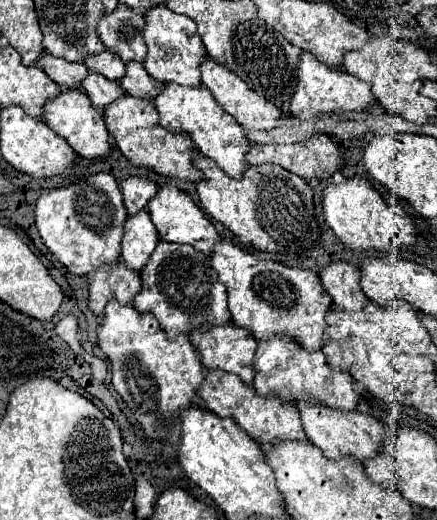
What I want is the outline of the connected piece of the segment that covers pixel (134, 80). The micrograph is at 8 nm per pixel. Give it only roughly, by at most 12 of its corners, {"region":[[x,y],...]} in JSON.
{"region":[[138,61],[126,63],[118,85],[130,95],[152,99],[162,83]]}

